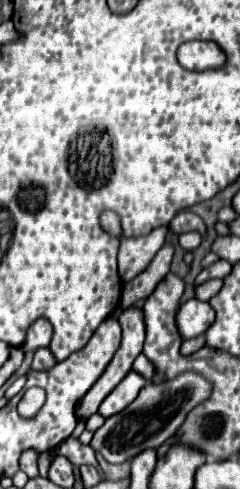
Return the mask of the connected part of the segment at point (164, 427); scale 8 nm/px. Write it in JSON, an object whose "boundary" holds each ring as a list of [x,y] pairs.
{"boundary":[[[181,372],[173,380],[165,380],[161,384],[147,384],[135,402],[129,404],[127,410],[119,412],[119,416],[111,416],[105,424],[93,434],[91,448],[101,452],[103,458],[111,464],[131,462],[143,450],[157,450],[167,440],[171,440],[177,430],[183,426],[187,414],[205,402],[211,396],[211,382],[203,378],[199,372]]]}

